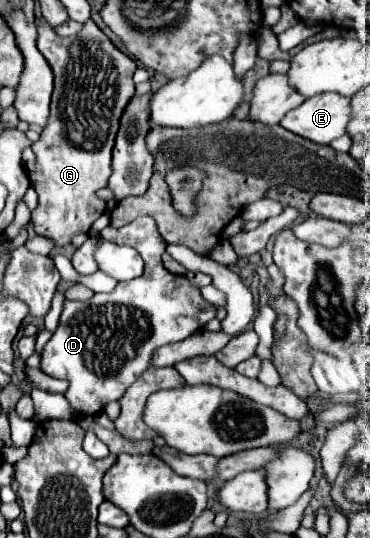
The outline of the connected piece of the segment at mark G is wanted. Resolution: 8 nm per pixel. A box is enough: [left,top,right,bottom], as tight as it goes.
[31,19,137,247]

